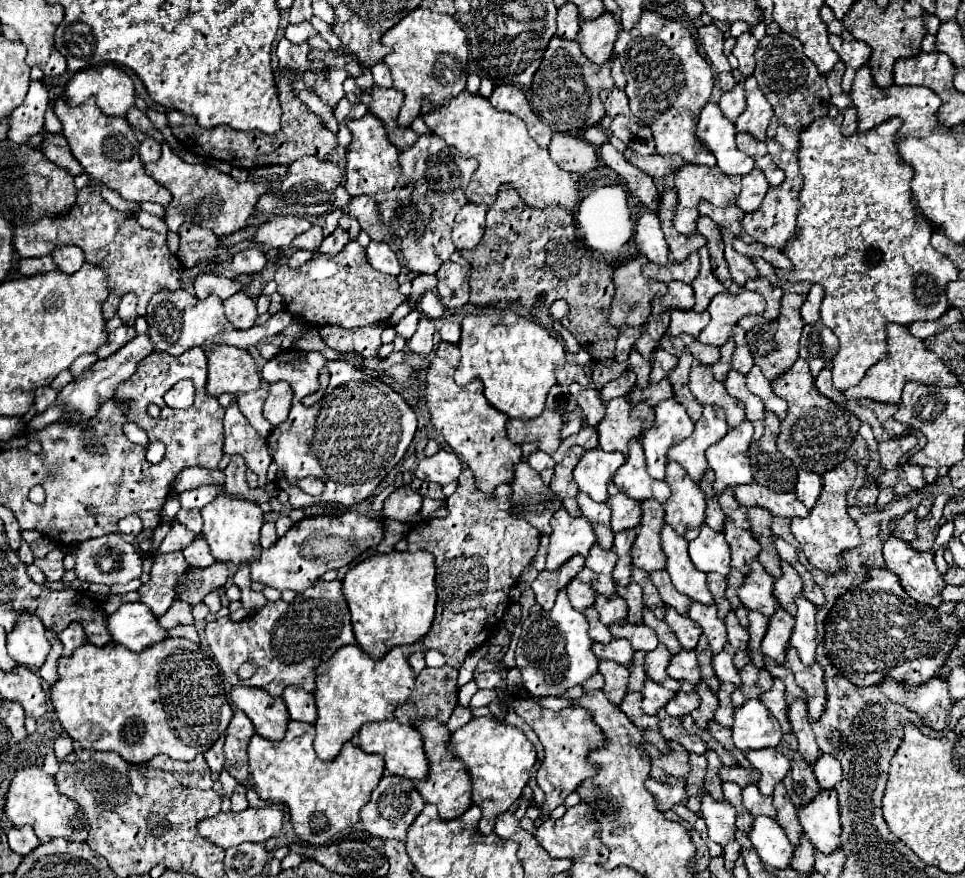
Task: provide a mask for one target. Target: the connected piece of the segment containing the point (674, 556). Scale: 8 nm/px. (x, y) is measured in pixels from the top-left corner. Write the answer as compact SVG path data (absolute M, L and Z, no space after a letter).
M668 525L662 527L660 539L662 551L666 555L666 571L670 573L674 587L680 593L688 595L692 601L712 605L714 599L706 587L706 575L698 571L688 557L688 541L676 535L676 531L670 529Z

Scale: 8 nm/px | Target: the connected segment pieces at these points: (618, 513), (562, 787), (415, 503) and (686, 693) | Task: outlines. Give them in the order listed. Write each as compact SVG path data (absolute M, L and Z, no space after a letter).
M612 483L608 485L608 501L606 503L612 509L610 525L612 525L614 531L638 527L638 523L640 523L640 503L626 497Z
M522 697L522 701L520 699L514 701L510 711L520 715L536 731L536 735L544 747L544 759L536 773L536 783L544 791L544 801L538 809L542 815L550 813L558 805L564 803L564 799L576 789L576 785L580 785L584 779L596 775L596 769L592 765L588 765L586 757L588 757L590 747L598 749L604 745L604 737L602 737L598 725L594 725L590 713L582 707L566 707L560 711L552 711L552 709L540 707L536 701L532 703L532 699Z
M398 487L386 497L382 513L388 519L406 523L414 513L420 511L420 503L422 503L422 497L412 487Z
M680 681L680 691L672 697L672 701L668 701L664 711L672 717L684 717L690 711L694 711L698 707L698 703L700 703L700 699L694 691L694 685L688 681Z

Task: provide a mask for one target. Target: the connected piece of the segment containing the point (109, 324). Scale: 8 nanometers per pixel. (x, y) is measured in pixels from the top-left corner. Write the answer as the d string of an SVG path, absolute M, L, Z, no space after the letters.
M112 317L110 321L106 321L106 331L108 331L108 341L96 351L98 359L110 357L112 353L116 353L124 343L128 343L136 335L134 327L124 325L124 321L118 317Z

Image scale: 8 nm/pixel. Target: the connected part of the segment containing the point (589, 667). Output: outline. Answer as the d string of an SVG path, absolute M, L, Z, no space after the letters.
M564 591L556 595L556 603L548 613L530 613L522 619L522 633L516 645L516 667L522 673L524 687L536 697L562 695L568 687L582 685L598 671L598 659L592 653L592 639L588 637L588 621L570 605Z

